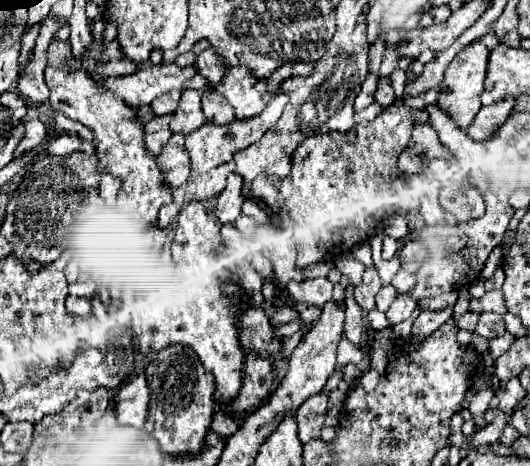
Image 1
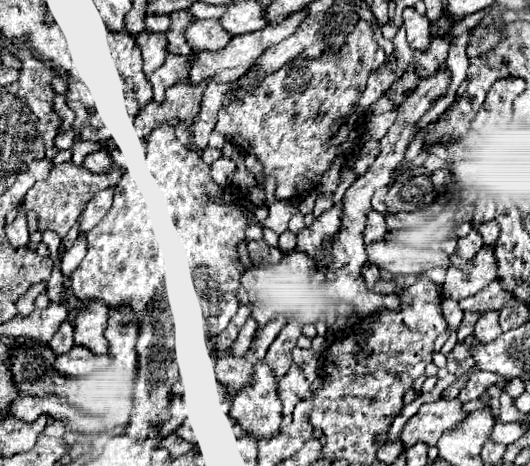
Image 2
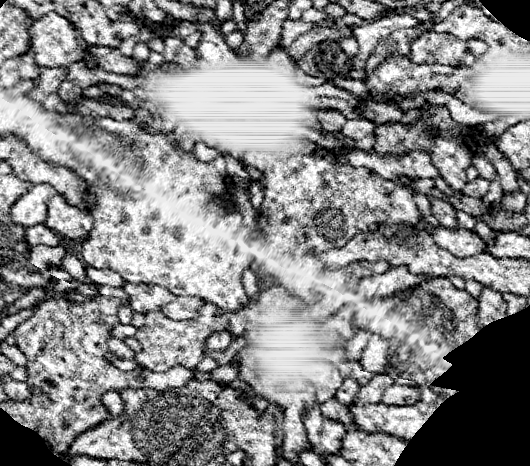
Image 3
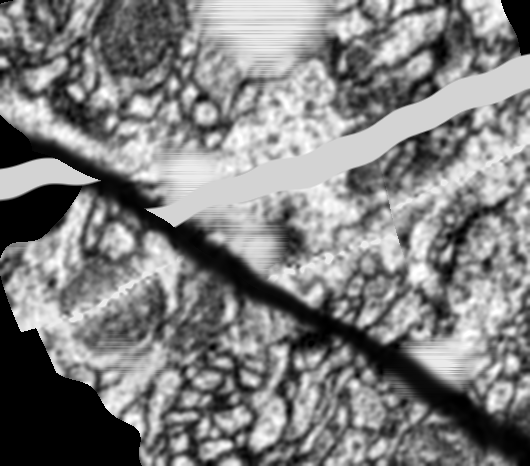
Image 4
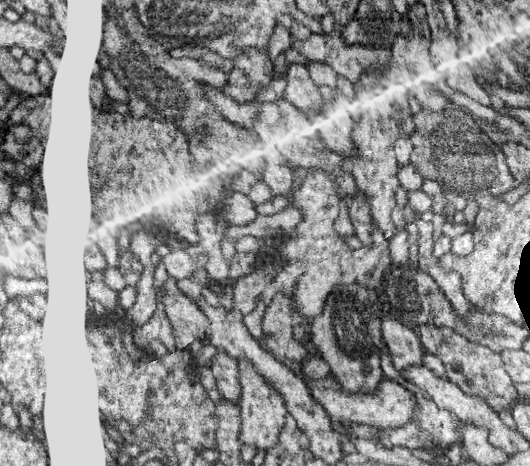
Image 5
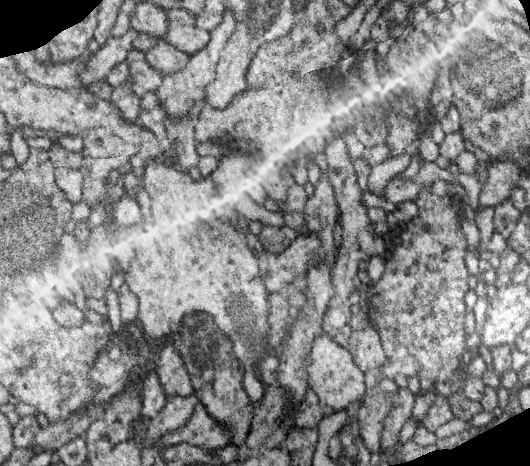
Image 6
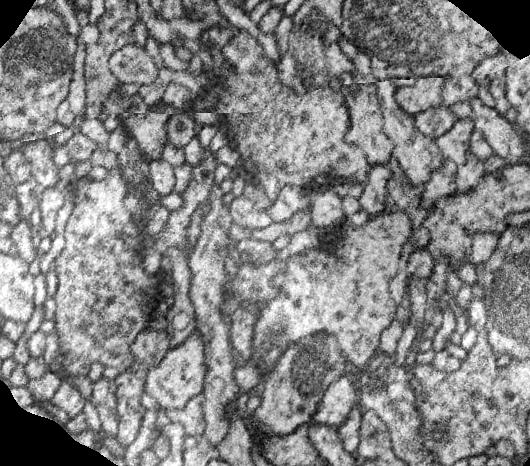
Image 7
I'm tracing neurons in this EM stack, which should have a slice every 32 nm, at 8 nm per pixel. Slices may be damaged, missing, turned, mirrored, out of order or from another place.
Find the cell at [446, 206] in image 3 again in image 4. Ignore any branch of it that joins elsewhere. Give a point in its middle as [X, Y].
[207, 379]

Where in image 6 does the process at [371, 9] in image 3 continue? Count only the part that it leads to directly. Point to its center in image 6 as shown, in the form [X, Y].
[451, 123]

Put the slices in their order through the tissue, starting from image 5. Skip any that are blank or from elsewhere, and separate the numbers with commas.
5, 1, 7, 6, 4, 2, 3

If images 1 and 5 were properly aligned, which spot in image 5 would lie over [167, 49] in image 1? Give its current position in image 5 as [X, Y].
[314, 20]

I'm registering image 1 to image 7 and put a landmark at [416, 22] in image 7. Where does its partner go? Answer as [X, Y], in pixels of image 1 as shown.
[261, 9]

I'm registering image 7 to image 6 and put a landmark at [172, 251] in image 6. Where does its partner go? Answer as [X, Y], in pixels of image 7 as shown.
[353, 281]

